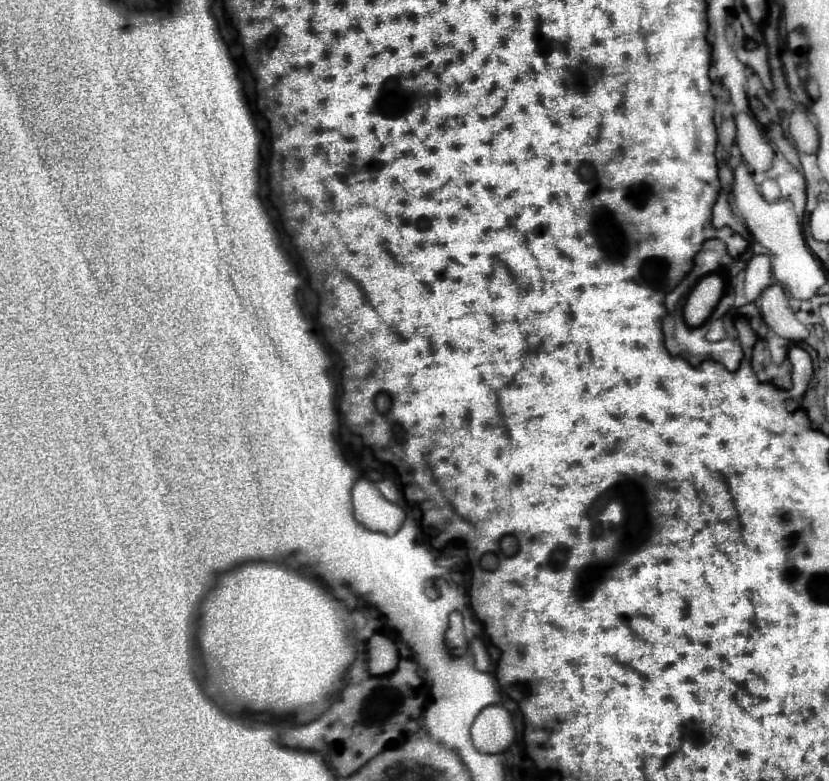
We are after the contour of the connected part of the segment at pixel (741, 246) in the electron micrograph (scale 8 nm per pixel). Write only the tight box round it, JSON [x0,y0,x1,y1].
[726,233,748,251]

